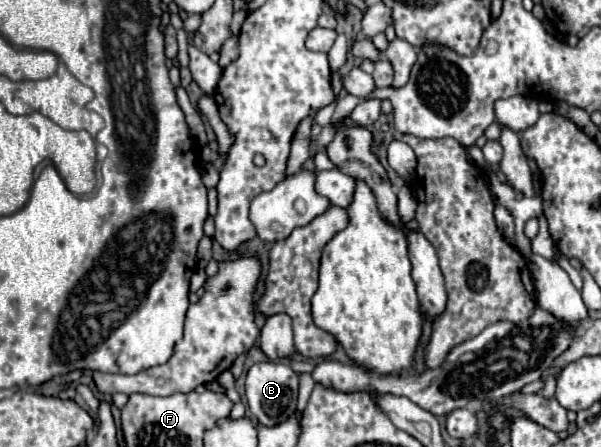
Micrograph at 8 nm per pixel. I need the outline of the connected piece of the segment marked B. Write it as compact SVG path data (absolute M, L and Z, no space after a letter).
M258 362L246 374L246 398L252 414L264 426L274 426L286 420L296 410L298 374L284 362Z

